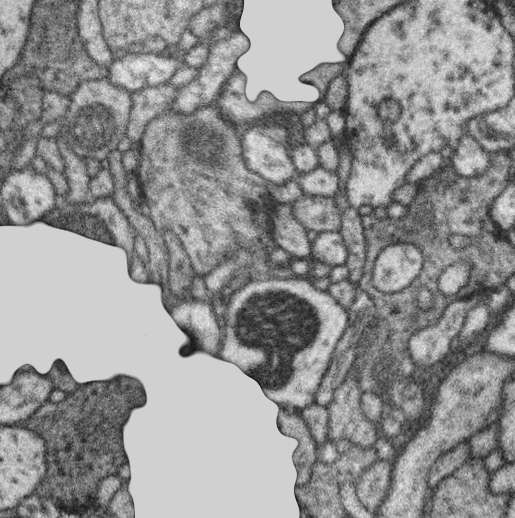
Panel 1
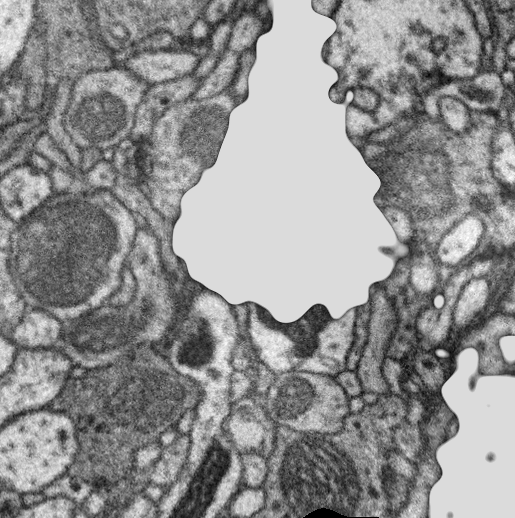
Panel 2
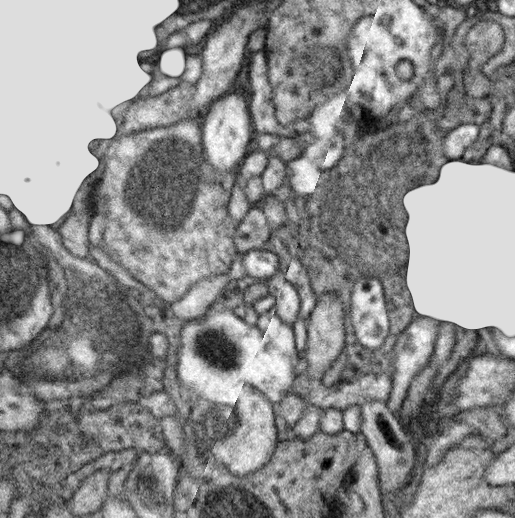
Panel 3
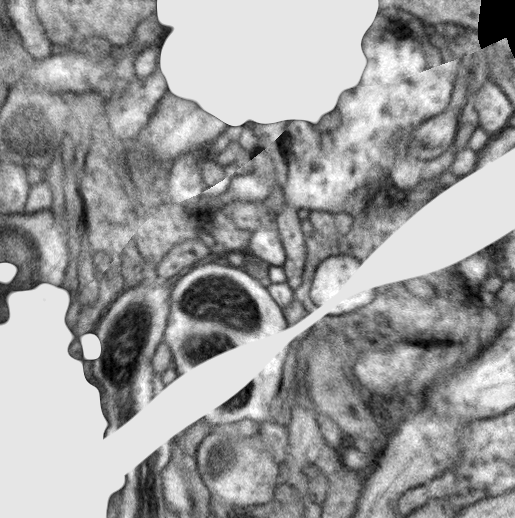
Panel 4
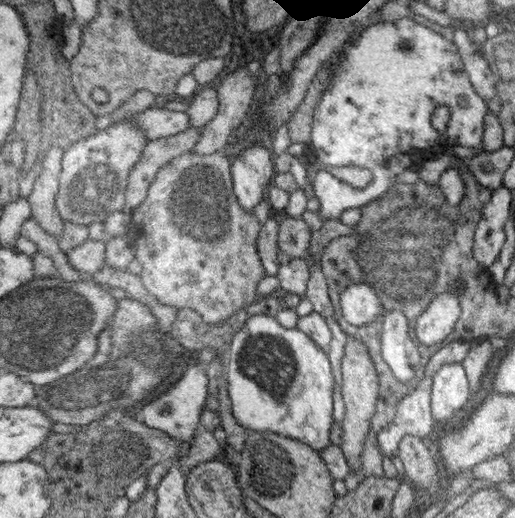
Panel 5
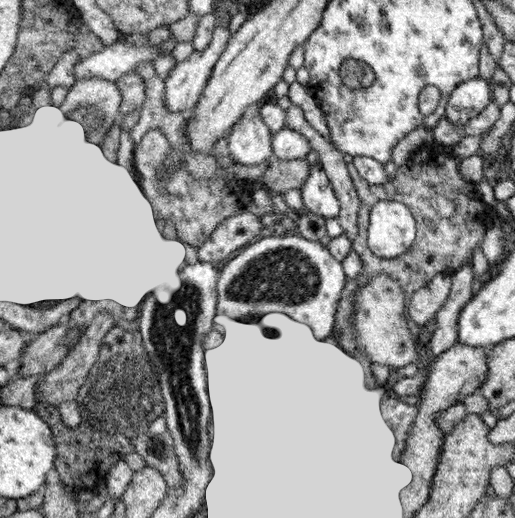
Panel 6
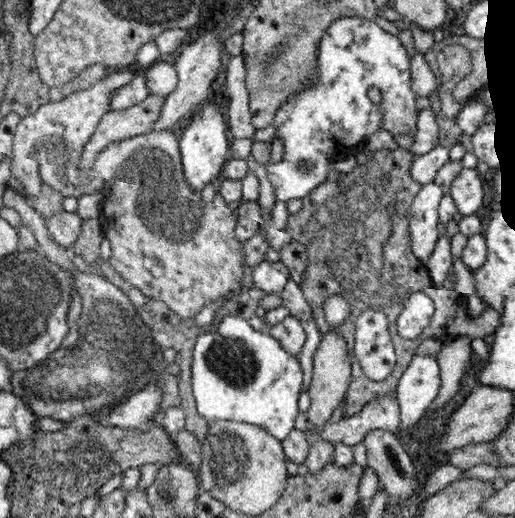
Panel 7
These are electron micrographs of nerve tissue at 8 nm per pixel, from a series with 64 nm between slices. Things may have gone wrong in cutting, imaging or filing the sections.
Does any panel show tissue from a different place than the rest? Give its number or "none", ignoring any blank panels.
none

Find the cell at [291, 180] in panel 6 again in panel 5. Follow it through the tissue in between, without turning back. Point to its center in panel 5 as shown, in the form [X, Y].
[294, 238]

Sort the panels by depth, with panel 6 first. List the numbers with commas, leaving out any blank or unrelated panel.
6, 4, 1, 2, 5, 7, 3

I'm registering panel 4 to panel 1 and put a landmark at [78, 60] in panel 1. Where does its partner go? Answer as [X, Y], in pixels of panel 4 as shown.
[12, 54]

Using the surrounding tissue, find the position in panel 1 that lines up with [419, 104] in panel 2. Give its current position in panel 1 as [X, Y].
[437, 141]

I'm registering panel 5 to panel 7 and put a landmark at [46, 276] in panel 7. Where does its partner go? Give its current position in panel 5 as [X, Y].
[69, 304]

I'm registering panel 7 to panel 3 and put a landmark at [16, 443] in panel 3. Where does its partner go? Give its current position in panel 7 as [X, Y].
[35, 463]

